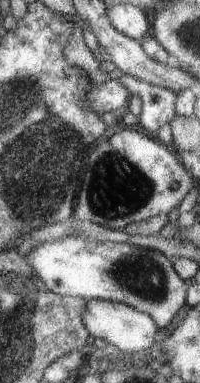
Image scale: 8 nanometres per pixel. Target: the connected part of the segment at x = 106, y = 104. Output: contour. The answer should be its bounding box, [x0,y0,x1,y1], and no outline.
[89,79,132,114]

